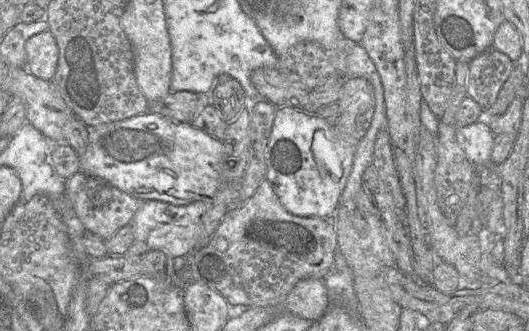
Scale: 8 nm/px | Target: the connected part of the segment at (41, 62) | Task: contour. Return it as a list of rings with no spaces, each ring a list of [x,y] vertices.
[[[48,30],[29,38],[25,44],[26,68],[34,76],[52,81],[55,76],[59,50],[53,34]]]

